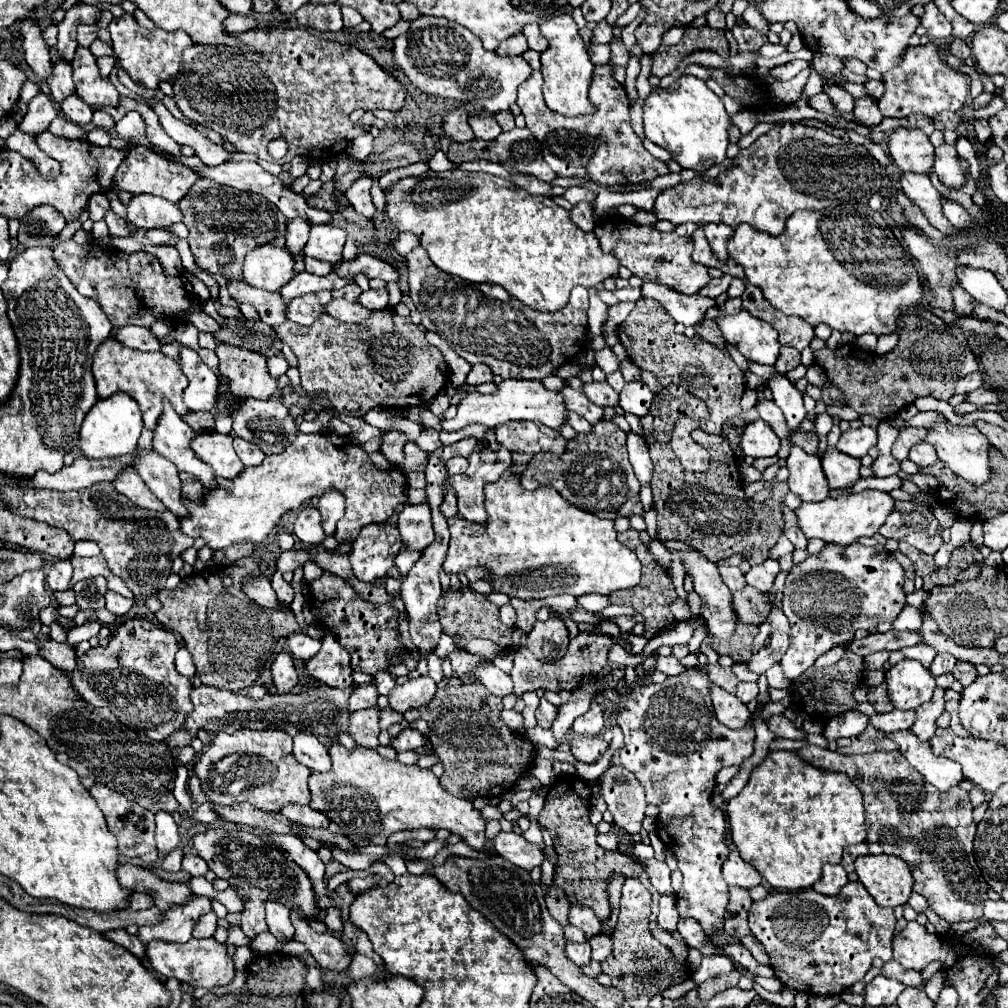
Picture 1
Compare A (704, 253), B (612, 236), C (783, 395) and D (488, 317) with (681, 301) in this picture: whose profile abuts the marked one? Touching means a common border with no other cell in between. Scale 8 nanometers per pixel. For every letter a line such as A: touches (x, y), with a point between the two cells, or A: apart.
A: apart
B: touches (671, 288)
C: apart
D: apart

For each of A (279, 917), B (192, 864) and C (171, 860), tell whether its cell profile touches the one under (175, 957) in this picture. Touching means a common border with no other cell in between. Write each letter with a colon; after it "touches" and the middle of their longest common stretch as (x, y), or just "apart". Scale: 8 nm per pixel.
A: apart
B: apart
C: apart

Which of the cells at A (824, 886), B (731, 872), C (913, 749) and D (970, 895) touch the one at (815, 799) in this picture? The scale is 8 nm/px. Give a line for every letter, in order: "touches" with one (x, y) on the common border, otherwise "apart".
A: touches (821, 870)
B: touches (749, 863)
C: apart
D: touches (847, 777)

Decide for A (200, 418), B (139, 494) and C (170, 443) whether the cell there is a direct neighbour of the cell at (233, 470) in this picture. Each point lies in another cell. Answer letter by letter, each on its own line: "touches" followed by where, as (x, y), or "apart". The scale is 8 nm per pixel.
A: touches (206, 433)
B: apart
C: touches (200, 459)

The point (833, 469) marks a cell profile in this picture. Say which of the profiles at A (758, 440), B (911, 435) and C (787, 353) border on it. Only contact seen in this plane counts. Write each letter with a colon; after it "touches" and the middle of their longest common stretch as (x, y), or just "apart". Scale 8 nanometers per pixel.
A: apart
B: apart
C: apart

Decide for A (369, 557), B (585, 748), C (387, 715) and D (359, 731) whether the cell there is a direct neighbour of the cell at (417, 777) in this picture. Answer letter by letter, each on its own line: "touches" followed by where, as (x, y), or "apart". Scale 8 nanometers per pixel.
A: apart
B: apart
C: apart
D: touches (366, 747)

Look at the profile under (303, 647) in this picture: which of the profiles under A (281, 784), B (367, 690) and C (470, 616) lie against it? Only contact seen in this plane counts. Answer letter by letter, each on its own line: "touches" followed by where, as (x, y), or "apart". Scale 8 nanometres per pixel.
A: apart
B: apart
C: apart

